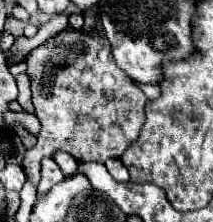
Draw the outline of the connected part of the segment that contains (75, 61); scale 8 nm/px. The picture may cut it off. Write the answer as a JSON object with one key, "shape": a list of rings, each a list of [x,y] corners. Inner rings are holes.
{"shape":[[[61,33],[55,39],[47,39],[41,47],[33,49],[27,57],[27,75],[31,79],[31,91],[33,91],[33,107],[35,115],[41,121],[41,131],[37,135],[37,145],[27,151],[25,161],[27,161],[27,175],[29,179],[37,185],[39,183],[39,169],[41,169],[41,159],[43,157],[53,157],[57,151],[67,151],[71,153],[77,161],[99,161],[105,163],[111,157],[121,157],[125,149],[135,143],[139,137],[139,131],[145,123],[145,103],[143,99],[145,93],[139,89],[139,85],[123,73],[123,79],[117,71],[117,65],[111,55],[111,45],[105,35],[87,35],[87,33]],[[113,75],[113,95],[109,95],[103,89],[103,77]]]}

